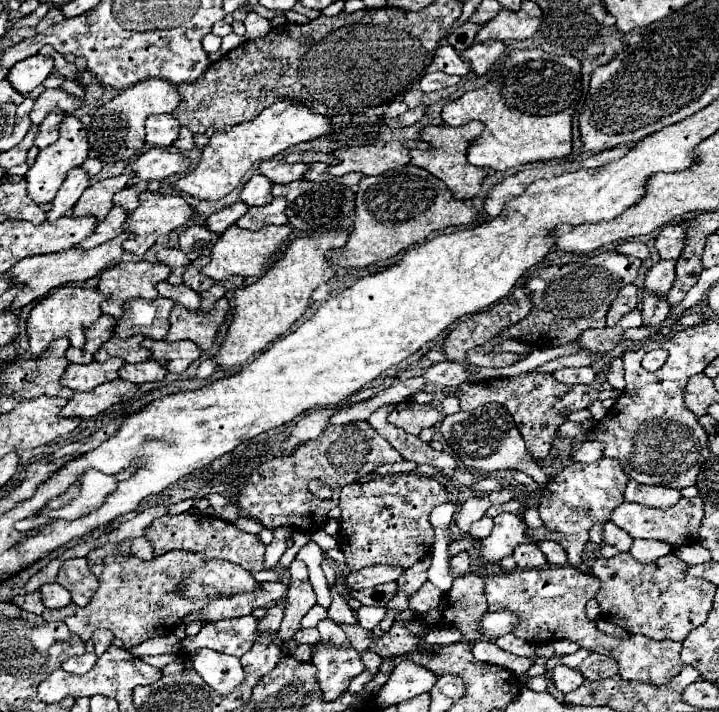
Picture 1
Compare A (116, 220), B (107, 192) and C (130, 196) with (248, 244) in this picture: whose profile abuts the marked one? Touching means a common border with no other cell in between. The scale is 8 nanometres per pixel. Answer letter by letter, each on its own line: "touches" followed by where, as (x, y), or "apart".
A: apart
B: apart
C: apart

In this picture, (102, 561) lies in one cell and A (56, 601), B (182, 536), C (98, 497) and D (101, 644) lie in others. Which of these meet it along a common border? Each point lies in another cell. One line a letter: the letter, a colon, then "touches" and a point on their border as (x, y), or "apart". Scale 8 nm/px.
A: touches (58, 608)
B: touches (207, 555)
C: apart
D: touches (103, 628)

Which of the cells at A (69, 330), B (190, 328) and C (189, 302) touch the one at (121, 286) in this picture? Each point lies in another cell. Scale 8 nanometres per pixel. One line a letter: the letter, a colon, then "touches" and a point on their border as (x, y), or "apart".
A: touches (104, 300)
B: apart
C: touches (155, 287)

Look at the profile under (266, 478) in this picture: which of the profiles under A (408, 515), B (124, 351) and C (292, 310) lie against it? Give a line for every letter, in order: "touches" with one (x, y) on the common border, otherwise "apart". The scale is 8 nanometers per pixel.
A: touches (352, 483)
B: apart
C: apart

